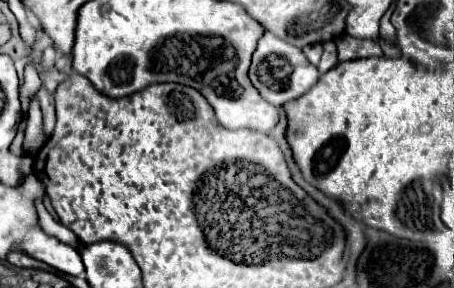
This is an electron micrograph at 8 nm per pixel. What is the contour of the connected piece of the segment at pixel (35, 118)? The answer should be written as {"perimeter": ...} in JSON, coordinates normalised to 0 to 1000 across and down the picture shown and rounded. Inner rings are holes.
{"perimeter":[[[79,326],[66,333],[66,382],[62,382],[62,444],[57,444],[57,493],[53,528],[66,514],[88,514],[97,500],[97,458],[93,458],[93,389]]]}

